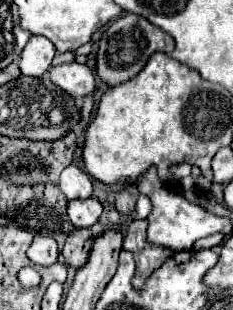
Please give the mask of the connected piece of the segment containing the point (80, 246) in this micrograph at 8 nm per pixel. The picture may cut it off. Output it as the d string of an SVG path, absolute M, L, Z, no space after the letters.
M98 222L93 227L89 229L75 229L65 245L63 245L63 257L67 261L67 265L71 265L73 269L81 269L87 259L89 259L89 253L91 253L91 247L93 247L93 239L103 235L105 227L119 227L119 225L114 225L110 223Z

